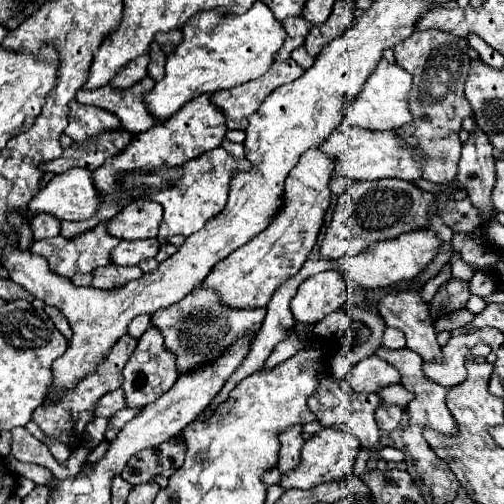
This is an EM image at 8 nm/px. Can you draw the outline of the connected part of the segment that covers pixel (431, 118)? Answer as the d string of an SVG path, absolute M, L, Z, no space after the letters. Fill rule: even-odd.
M440 29L414 31L410 39L394 47L396 63L414 77L410 97L414 121L396 133L402 133L410 145L418 145L418 149L430 157L426 163L426 179L434 183L450 183L458 171L458 157L462 149L458 131L462 129L462 119L472 115L470 103L464 97L464 83L470 71L468 49L470 45L466 39Z

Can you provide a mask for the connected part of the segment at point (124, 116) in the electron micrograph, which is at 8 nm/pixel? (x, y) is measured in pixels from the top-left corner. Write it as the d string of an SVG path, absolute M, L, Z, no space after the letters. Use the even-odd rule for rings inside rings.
M144 77L130 89L116 89L112 85L106 85L102 89L94 89L94 91L80 89L76 99L80 103L88 103L88 105L116 113L120 117L124 129L128 129L130 133L142 133L142 131L150 129L152 125L160 123L160 119L150 115L146 103L144 103L144 95L148 91L152 91L152 87L154 87L154 79Z

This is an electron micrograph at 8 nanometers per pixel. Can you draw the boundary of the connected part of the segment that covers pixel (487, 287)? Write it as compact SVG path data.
M478 271L474 277L468 281L468 284L472 295L477 295L482 298L498 289L494 278L484 271Z

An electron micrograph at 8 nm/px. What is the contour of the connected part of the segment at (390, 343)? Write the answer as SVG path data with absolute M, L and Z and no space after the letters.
M388 327L384 331L384 337L382 337L384 345L386 347L392 347L392 349L402 349L406 345L406 339L404 339L404 333L400 329L394 329L394 327Z

